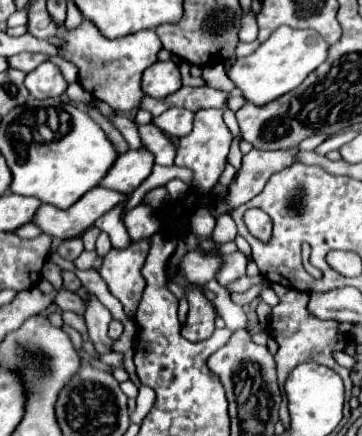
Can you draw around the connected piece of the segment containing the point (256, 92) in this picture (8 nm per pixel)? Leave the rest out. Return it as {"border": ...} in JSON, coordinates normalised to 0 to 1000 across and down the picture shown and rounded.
{"border":[[[796,57],[768,62],[740,94],[729,94],[685,131],[641,131],[624,144],[624,172],[669,209],[674,227],[707,245],[729,245],[746,232],[779,222],[785,213],[823,200],[851,167],[895,140],[906,103],[862,67],[807,67]]]}

